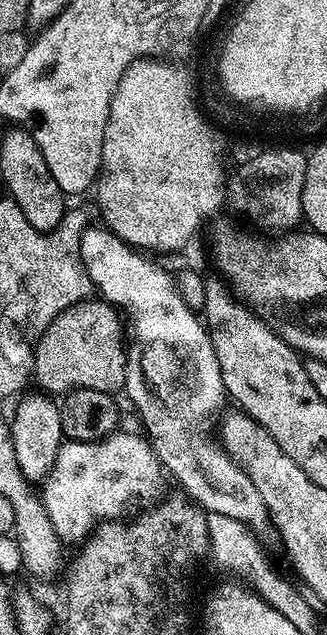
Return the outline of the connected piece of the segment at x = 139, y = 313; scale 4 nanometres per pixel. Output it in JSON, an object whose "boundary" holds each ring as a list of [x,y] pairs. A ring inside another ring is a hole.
{"boundary":[[[98,224],[93,230],[85,229],[80,235],[80,259],[84,262],[84,271],[88,274],[88,279],[92,281],[93,287],[100,290],[99,297],[107,302],[109,306],[115,308],[125,319],[132,318],[132,327],[129,325],[126,330],[128,351],[128,363],[126,364],[126,376],[124,377],[124,390],[128,398],[132,401],[134,409],[140,413],[140,418],[144,421],[143,433],[148,439],[148,443],[152,446],[152,451],[156,454],[156,458],[160,461],[161,467],[185,490],[187,497],[191,499],[195,505],[208,514],[221,514],[222,516],[233,517],[234,520],[244,522],[249,528],[259,528],[258,526],[268,526],[270,515],[266,504],[262,500],[262,496],[258,492],[258,488],[254,488],[254,484],[250,480],[250,476],[246,476],[244,469],[233,460],[223,445],[212,435],[212,429],[216,426],[216,413],[223,408],[226,403],[226,395],[224,392],[224,381],[222,380],[222,372],[218,368],[218,356],[214,352],[214,344],[210,340],[205,323],[198,317],[197,311],[188,307],[186,300],[182,300],[182,296],[176,287],[176,279],[171,273],[167,274],[162,267],[156,262],[151,262],[151,257],[145,256],[143,253],[137,252],[127,242],[123,242],[116,233]]]}

